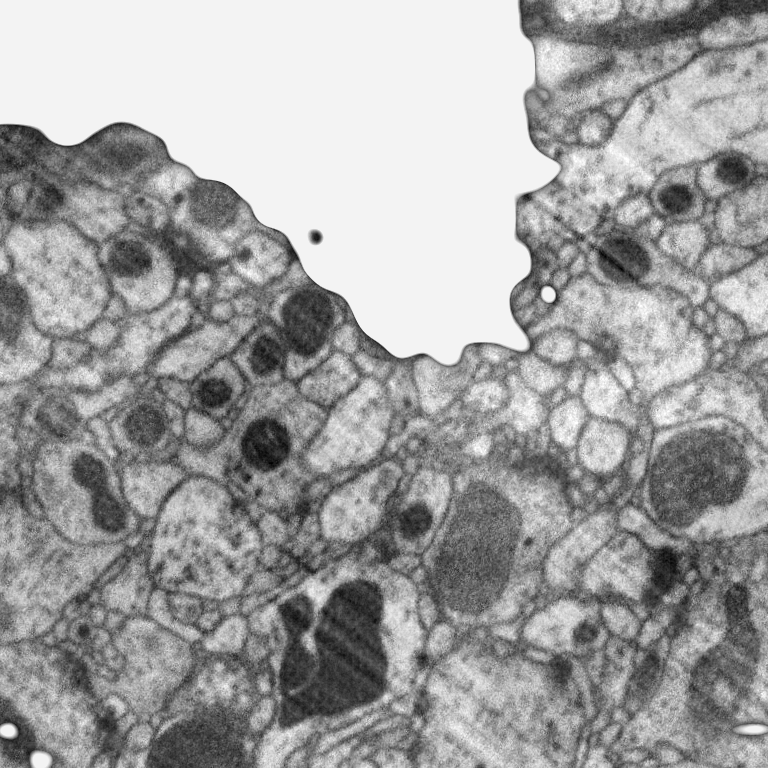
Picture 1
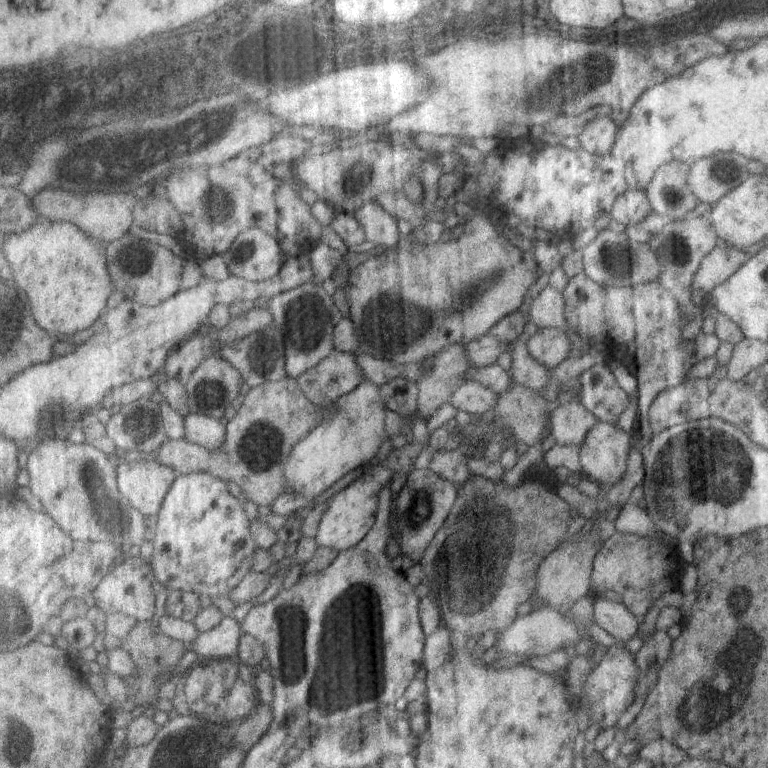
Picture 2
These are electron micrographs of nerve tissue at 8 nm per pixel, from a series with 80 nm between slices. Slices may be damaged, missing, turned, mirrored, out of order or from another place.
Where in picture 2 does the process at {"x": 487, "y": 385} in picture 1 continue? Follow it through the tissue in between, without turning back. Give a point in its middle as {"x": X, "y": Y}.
{"x": 469, "y": 397}

